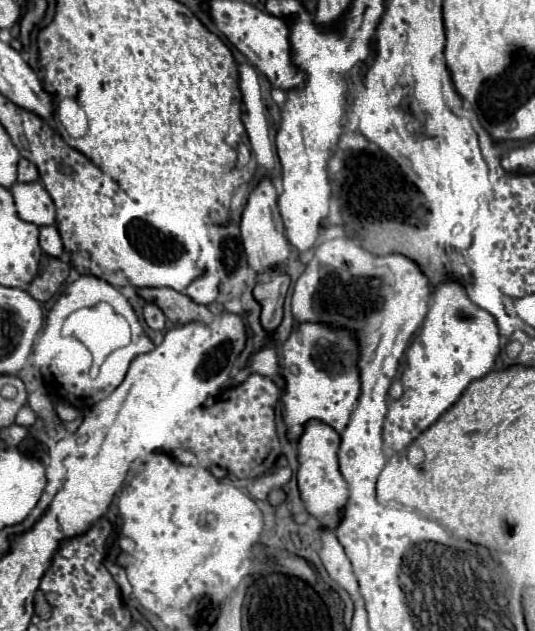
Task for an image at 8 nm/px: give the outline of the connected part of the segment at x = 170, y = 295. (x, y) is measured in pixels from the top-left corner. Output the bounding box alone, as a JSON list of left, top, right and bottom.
[137,287,213,325]

